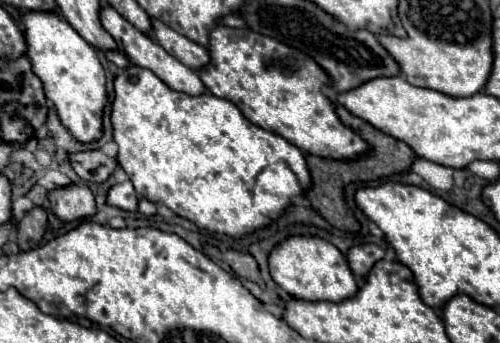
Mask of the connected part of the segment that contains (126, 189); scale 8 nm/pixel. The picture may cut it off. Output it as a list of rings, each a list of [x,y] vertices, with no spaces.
[[[126,180],[124,184],[116,184],[116,186],[112,186],[112,188],[108,190],[106,204],[118,206],[118,208],[122,208],[122,210],[136,210],[138,194],[136,194],[132,182]]]

